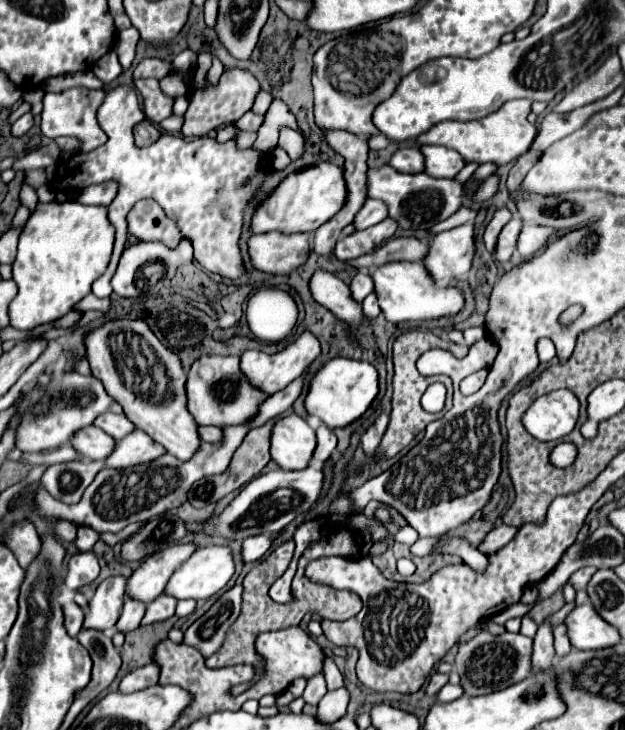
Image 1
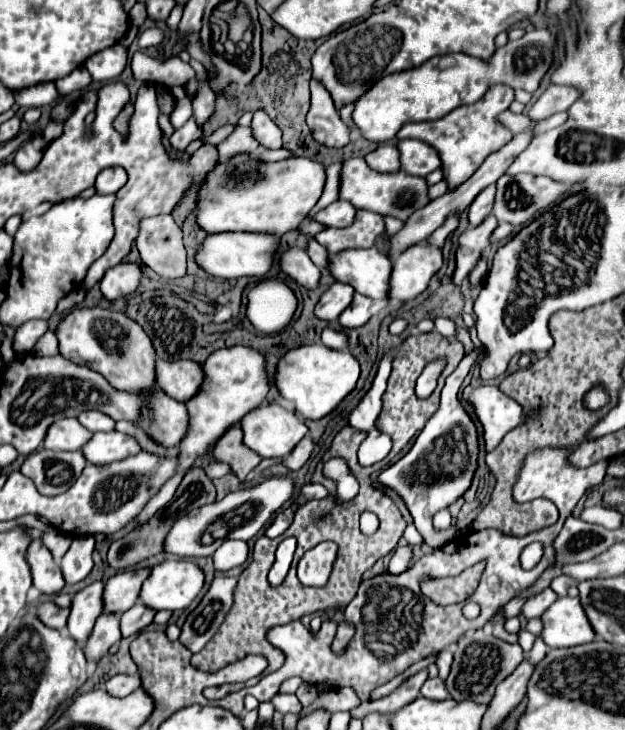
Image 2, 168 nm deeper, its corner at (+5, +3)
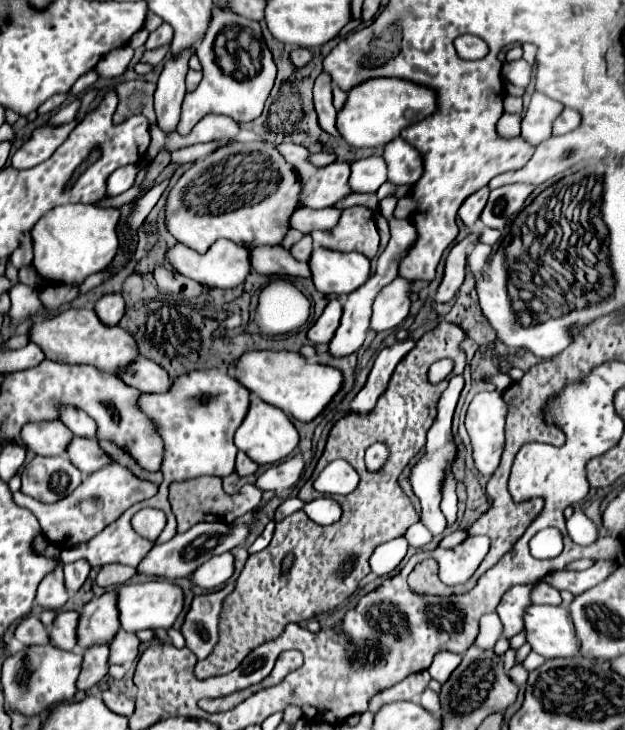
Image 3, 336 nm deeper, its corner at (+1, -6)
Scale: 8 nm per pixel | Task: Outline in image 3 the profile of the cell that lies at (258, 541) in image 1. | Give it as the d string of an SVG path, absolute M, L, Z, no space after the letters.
M223 553L213 557L211 561L203 563L197 571L193 571L189 575L191 583L201 587L201 589L213 589L223 585L229 577L233 575L233 555L231 553Z

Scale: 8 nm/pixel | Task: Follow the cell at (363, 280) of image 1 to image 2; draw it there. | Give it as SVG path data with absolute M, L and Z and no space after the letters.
M335 282L335 284L323 294L323 298L319 300L319 304L315 306L317 318L327 320L327 322L337 320L337 318L341 316L341 312L351 304L353 294L355 294L353 286L343 284L343 282Z

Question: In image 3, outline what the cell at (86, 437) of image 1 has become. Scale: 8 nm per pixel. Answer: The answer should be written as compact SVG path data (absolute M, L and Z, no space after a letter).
M41 421L41 423L25 423L21 429L21 443L25 449L35 455L55 457L63 455L63 447L71 441L71 431L63 427L59 421Z

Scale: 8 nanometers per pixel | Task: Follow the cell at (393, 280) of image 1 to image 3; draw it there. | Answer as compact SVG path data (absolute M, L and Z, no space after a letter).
M313 247L309 257L311 279L317 291L325 295L349 295L369 277L369 261L359 253L339 253L325 247Z

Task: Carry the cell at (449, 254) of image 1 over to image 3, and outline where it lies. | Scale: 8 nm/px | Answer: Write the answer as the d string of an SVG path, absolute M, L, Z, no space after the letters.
M395 279L389 285L385 285L373 301L371 329L379 333L401 325L411 307L409 293L411 293L411 283L407 283L405 279Z

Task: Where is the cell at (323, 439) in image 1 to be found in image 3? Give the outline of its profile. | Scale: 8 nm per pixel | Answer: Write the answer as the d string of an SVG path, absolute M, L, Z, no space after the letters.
M297 451L297 455L289 457L287 461L279 463L279 465L273 465L269 467L267 471L263 471L259 477L257 477L257 487L261 491L285 491L289 487L293 487L303 471L303 455Z

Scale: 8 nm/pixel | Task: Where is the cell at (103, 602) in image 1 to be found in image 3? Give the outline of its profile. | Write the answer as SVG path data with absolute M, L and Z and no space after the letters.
M61 611L51 629L49 629L49 643L63 651L75 651L75 623L79 619L77 611Z

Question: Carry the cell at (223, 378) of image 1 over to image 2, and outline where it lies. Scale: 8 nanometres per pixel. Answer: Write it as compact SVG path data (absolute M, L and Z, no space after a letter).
M159 360L157 376L161 390L165 390L177 402L191 400L205 382L203 364L195 360L179 360L179 362Z

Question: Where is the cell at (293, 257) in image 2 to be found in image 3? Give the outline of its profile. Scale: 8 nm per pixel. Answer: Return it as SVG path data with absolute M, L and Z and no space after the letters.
M263 245L249 249L249 265L251 271L261 275L295 275L295 277L309 277L307 263L299 263L287 255L287 249L279 245Z

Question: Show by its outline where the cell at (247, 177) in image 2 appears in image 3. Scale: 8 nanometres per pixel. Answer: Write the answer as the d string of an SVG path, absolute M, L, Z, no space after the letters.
M229 141L205 159L195 161L169 189L165 205L165 229L185 247L203 253L217 239L229 239L243 247L279 245L289 231L287 219L299 205L299 177L295 169L283 159L283 155L269 143L257 141Z

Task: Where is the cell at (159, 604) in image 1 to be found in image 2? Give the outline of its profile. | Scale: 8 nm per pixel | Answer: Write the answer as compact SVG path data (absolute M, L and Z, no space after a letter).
M137 602L133 608L129 608L127 612L121 614L121 634L123 638L139 634L147 624L153 622L155 610L151 610L149 606Z

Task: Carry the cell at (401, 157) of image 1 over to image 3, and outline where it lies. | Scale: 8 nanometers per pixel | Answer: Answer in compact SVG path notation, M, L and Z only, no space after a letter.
M367 157L351 163L349 189L355 193L375 193L387 181L383 157Z

